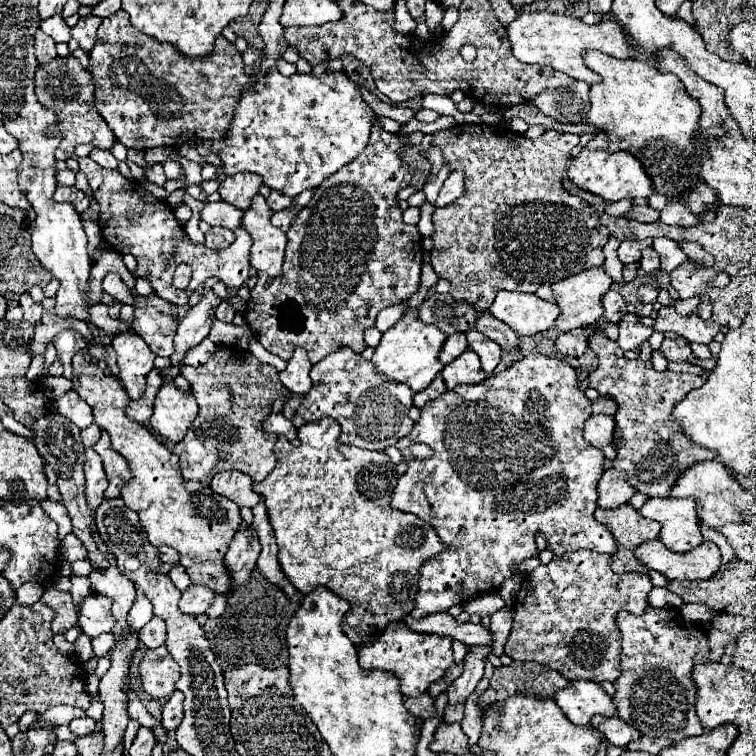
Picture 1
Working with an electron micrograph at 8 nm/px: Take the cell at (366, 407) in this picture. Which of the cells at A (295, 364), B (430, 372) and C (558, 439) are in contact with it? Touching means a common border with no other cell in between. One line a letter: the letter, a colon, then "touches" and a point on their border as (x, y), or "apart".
A: touches (311, 380)
B: touches (390, 379)
C: touches (406, 436)

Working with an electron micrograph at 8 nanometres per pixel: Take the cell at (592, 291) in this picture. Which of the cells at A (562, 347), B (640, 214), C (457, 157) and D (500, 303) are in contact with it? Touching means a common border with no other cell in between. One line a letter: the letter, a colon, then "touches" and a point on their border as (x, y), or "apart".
A: touches (576, 328)
B: apart
C: touches (576, 273)
D: touches (559, 314)

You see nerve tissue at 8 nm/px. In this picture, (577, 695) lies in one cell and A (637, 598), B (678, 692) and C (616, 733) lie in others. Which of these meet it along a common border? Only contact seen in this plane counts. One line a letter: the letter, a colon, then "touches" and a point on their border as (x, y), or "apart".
A: touches (586, 680)
B: touches (614, 705)
C: touches (602, 716)

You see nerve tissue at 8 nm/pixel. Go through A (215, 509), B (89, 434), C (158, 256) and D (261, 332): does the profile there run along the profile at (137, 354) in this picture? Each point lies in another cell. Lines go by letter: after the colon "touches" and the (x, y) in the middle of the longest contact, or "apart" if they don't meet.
A: touches (124, 388)
B: apart
C: apart
D: apart

